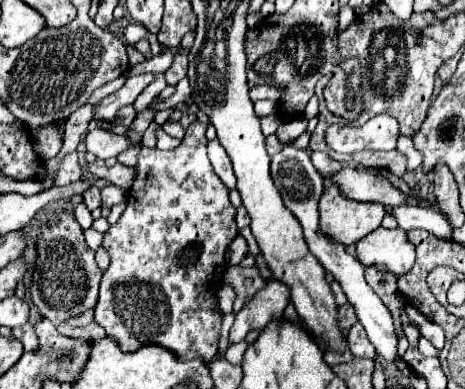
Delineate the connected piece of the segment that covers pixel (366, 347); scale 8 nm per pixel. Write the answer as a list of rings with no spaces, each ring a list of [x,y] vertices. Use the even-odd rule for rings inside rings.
[[[354,323],[352,325],[352,329],[348,333],[348,345],[350,345],[350,351],[356,357],[366,357],[366,359],[374,359],[376,357],[376,351],[374,351],[372,343],[368,341],[366,331],[362,329],[360,323]]]

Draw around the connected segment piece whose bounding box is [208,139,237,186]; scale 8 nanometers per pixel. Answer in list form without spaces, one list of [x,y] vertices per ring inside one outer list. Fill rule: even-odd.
[[[218,139],[208,141],[208,157],[210,157],[212,167],[221,181],[226,186],[236,186],[237,180],[234,171],[232,171],[232,165],[230,165],[230,157],[226,155],[226,151]]]

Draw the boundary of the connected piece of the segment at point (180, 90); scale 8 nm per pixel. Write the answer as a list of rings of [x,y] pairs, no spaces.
[[[184,77],[184,79],[176,85],[176,93],[174,93],[172,97],[168,97],[168,99],[164,101],[164,105],[166,105],[166,109],[168,109],[168,107],[174,107],[174,105],[178,105],[178,103],[184,103],[186,99],[190,99],[190,83],[188,83],[188,77]]]

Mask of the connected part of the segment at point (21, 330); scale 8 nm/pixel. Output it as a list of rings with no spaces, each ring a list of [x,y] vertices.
[[[30,323],[12,329],[12,335],[14,335],[18,341],[22,341],[26,349],[34,349],[34,345],[38,345],[38,339],[36,339],[36,333],[34,333],[34,327],[32,327]]]

